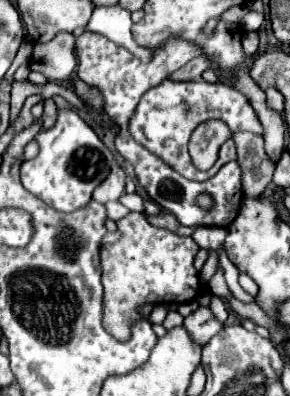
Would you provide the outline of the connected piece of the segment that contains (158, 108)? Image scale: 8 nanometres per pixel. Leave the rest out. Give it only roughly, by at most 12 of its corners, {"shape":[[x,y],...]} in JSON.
{"shape":[[164,79],[140,97],[128,131],[186,179],[236,159],[222,143],[212,169],[188,155],[206,119],[262,135],[252,105],[228,83]]}

